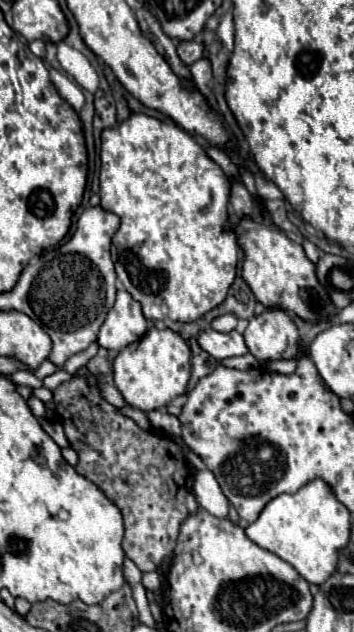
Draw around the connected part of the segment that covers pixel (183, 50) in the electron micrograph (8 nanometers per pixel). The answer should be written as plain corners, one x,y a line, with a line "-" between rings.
190,40
190,42
180,42
178,44
178,56
182,58
182,62
186,66
192,66
196,60
200,60
202,56
202,44
196,42
196,40

